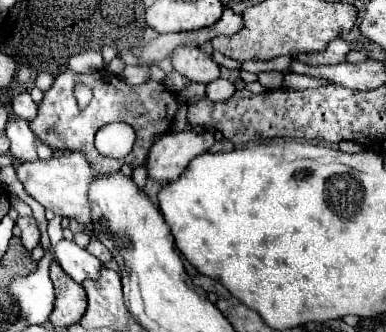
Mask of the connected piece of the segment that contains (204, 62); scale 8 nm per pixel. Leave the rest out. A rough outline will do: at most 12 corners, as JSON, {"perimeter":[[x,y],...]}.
{"perimeter":[[179,46],[173,68],[191,82],[209,84],[219,66],[201,48]]}

